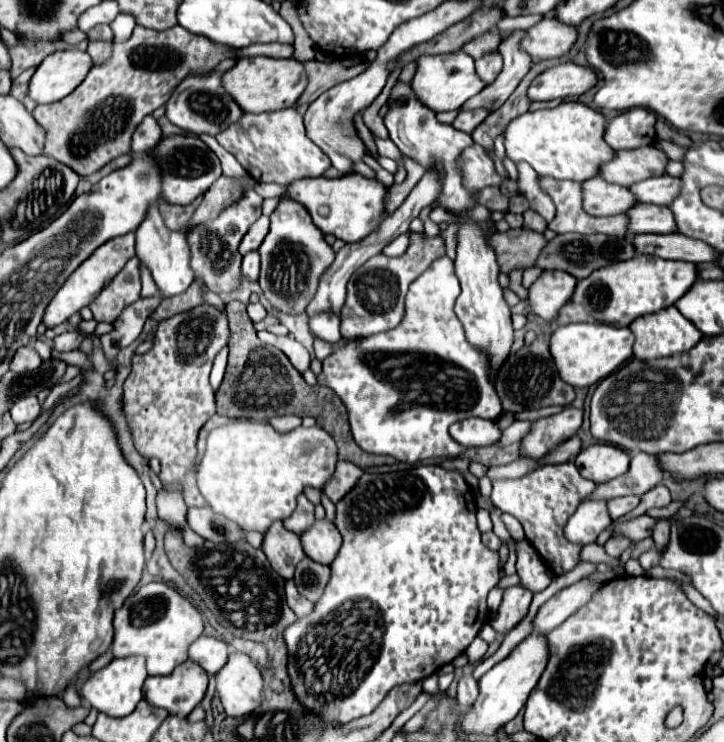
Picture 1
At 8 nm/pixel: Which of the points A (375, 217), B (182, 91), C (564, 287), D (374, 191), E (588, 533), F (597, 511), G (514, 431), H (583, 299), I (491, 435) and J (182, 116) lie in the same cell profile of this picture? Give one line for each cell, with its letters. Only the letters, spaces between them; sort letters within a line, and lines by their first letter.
A D
B J
C
E F
G
H
I

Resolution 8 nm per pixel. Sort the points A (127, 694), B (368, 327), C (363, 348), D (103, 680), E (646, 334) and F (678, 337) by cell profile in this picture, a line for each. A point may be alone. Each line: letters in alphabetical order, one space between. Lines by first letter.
A D
B
C
E F

